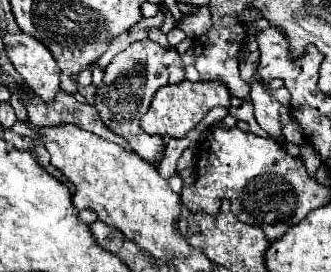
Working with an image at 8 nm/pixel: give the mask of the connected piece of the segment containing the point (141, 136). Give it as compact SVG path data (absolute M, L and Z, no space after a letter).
M140 40L134 42L132 46L126 48L124 54L118 54L108 66L106 66L106 76L102 86L98 86L96 94L96 110L102 118L102 122L120 134L132 150L144 158L146 162L152 162L154 166L162 158L164 144L162 136L150 136L140 128L140 118L142 114L148 112L150 100L158 92L158 88L166 84L180 84L184 80L184 62L180 60L178 52L168 52L160 44L152 40Z

